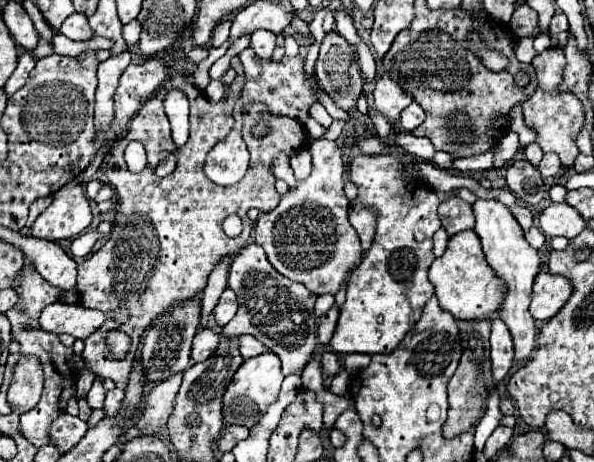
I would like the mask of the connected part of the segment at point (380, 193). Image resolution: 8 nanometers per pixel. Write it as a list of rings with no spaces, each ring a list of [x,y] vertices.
[[[391,154],[355,156],[349,164],[349,176],[359,186],[357,200],[361,200],[363,204],[367,204],[371,208],[377,208],[379,216],[377,216],[377,232],[375,232],[373,246],[365,254],[359,268],[349,278],[347,300],[341,306],[339,322],[337,322],[335,334],[329,344],[331,344],[333,352],[337,352],[337,354],[353,354],[353,352],[389,354],[391,350],[397,348],[397,344],[405,338],[405,334],[415,326],[425,302],[433,296],[433,286],[427,280],[427,270],[429,270],[431,262],[435,260],[431,238],[441,228],[441,220],[437,214],[439,198],[437,198],[435,190],[431,190],[429,186],[425,186],[419,180],[405,182],[401,160]]]

